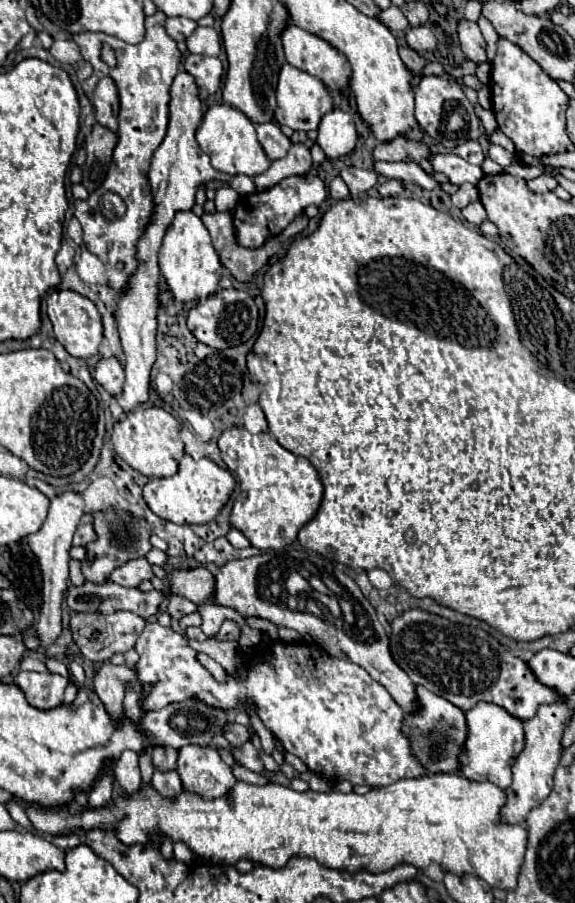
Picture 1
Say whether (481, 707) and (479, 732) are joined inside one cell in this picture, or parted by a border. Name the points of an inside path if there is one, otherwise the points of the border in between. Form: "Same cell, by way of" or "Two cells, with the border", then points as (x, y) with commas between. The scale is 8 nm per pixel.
Same cell, by way of (479, 720)

